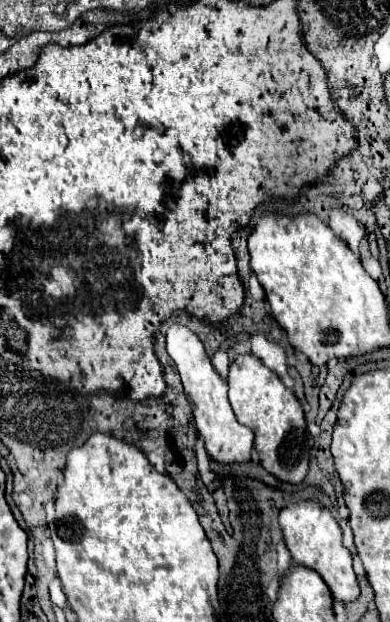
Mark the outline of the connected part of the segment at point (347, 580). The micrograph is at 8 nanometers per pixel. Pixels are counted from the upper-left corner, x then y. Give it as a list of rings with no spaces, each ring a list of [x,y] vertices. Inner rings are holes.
[[[317,500],[293,502],[281,510],[279,526],[283,530],[285,544],[291,552],[293,562],[299,562],[319,572],[325,584],[331,588],[333,598],[343,600],[343,602],[357,600],[359,584],[351,566],[351,552],[343,546],[343,532],[341,532],[339,522],[331,514],[331,508],[319,504]]]

